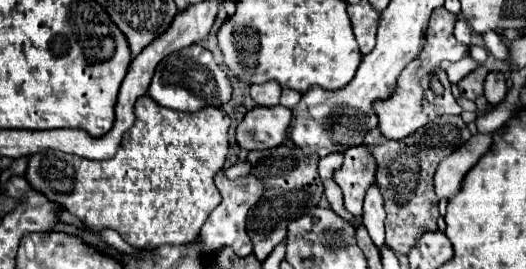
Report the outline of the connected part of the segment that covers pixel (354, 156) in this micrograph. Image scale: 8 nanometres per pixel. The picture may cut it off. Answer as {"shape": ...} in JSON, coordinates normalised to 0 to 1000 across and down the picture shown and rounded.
{"shape":[[[696,539],[669,546],[654,569],[650,621],[635,643],[635,673],[646,688],[654,717],[654,762],[658,777],[684,807],[688,799],[688,755],[692,725],[703,703],[703,688],[715,680],[715,599]]]}

